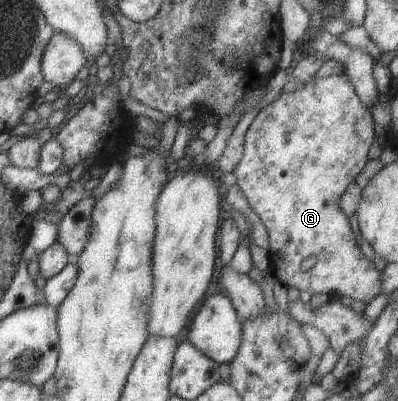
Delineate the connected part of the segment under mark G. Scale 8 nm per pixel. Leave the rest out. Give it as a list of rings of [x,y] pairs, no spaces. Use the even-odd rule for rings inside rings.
[[[342,73],[333,76],[326,76],[320,80],[301,82],[298,84],[294,92],[280,92],[268,106],[260,108],[258,114],[252,122],[248,129],[246,130],[246,135],[244,136],[244,142],[242,148],[242,156],[238,161],[238,164],[234,166],[232,172],[236,176],[235,185],[240,188],[240,192],[244,198],[246,198],[248,206],[254,210],[254,213],[260,218],[260,222],[265,227],[266,233],[268,234],[269,246],[267,249],[268,256],[268,267],[269,274],[274,276],[279,283],[284,287],[295,287],[298,291],[307,291],[309,294],[322,293],[329,297],[334,295],[347,296],[352,300],[364,302],[366,304],[370,303],[376,296],[382,293],[382,282],[380,282],[380,272],[376,270],[373,266],[371,259],[366,258],[362,255],[359,250],[359,246],[356,244],[354,237],[352,235],[352,230],[349,226],[349,220],[344,216],[344,212],[338,207],[338,202],[340,202],[340,196],[342,196],[346,187],[354,182],[356,176],[362,170],[364,165],[368,162],[368,151],[373,142],[374,138],[374,124],[372,120],[372,115],[370,110],[362,104],[362,100],[356,96],[356,92],[350,83],[350,80]],[[309,256],[314,256],[316,262],[312,268],[305,271],[300,271],[299,267],[305,258]]]

